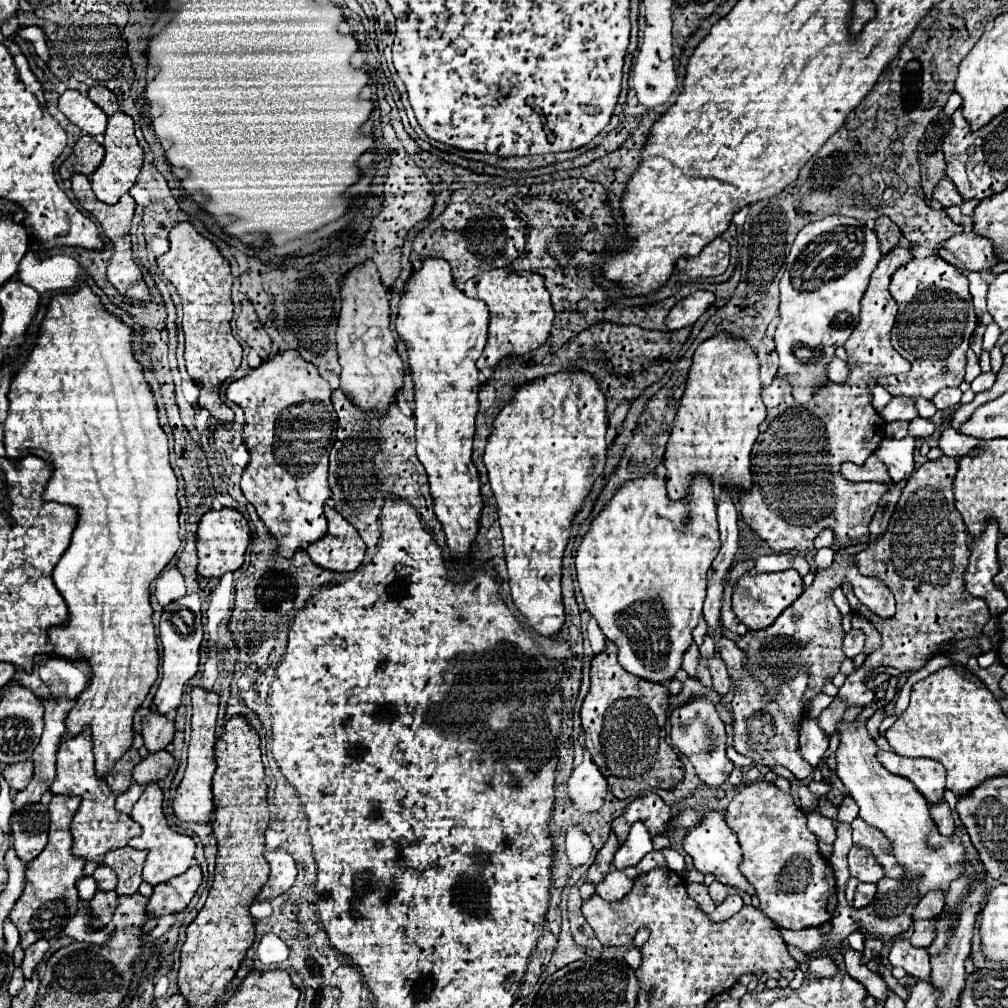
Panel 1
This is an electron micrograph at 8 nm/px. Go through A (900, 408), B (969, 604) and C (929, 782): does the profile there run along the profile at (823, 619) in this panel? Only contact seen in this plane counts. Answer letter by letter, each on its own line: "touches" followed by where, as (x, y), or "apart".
A: apart
B: touches (868, 607)
C: apart

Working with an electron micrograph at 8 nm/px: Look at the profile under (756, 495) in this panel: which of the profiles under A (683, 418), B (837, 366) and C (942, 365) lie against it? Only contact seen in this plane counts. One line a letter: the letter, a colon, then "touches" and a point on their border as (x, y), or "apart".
A: touches (755, 441)
B: touches (847, 375)
C: touches (892, 327)

